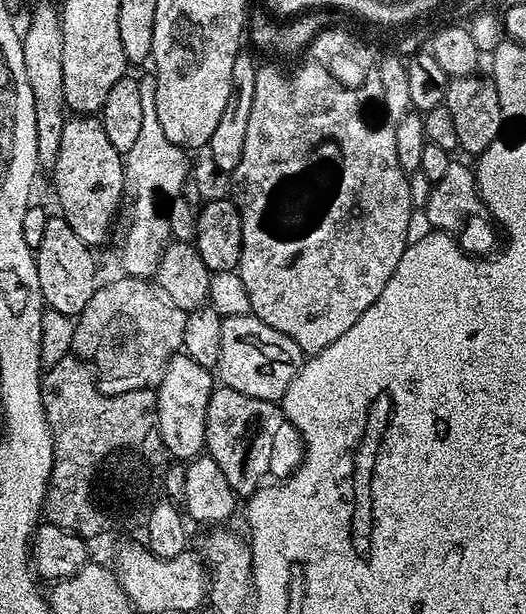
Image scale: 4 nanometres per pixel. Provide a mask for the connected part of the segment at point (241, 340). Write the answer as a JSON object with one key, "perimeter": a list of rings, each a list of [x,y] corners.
{"perimeter":[[[255,315],[227,316],[222,319],[223,335],[219,345],[219,362],[215,376],[224,387],[239,390],[239,394],[247,394],[260,400],[280,401],[287,386],[295,382],[295,374],[299,374],[301,365],[307,356],[287,338],[287,334],[279,334],[267,322]]]}

